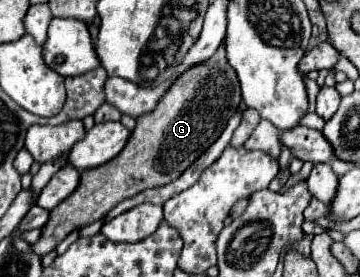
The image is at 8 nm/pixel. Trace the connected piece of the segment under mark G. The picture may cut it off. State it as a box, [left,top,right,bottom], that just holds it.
[32,45,240,257]

